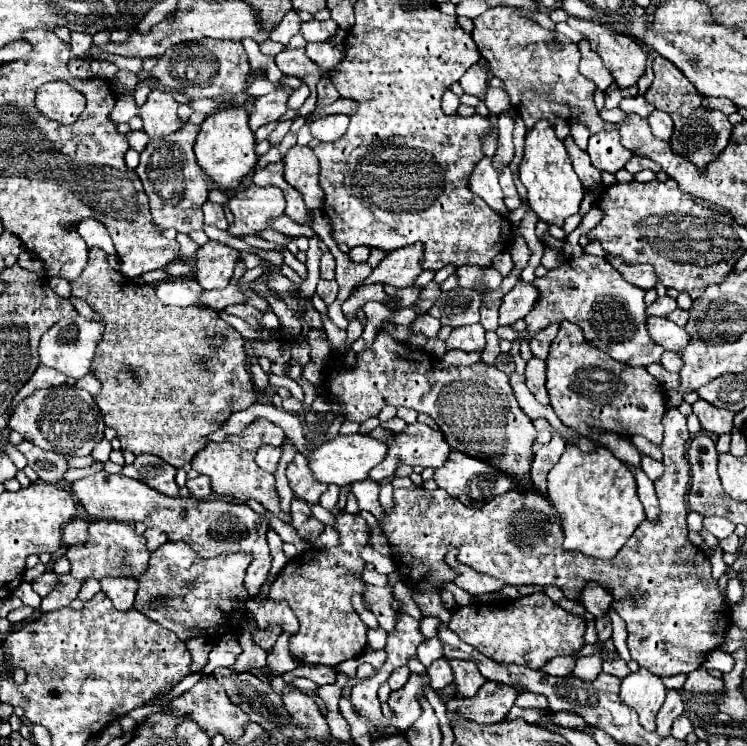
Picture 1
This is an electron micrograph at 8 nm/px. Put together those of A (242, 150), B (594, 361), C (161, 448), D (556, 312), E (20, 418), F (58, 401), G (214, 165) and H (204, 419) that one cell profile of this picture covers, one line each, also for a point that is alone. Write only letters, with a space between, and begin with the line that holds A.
A G
B
C H
D
E F

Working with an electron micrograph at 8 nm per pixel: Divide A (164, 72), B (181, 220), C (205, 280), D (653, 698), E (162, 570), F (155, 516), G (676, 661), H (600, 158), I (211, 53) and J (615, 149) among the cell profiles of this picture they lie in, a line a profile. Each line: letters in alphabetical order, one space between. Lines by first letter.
A I
B
C
D
E
F
G
H J

